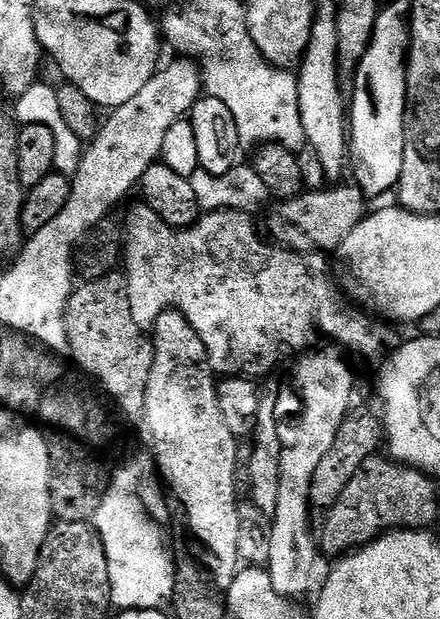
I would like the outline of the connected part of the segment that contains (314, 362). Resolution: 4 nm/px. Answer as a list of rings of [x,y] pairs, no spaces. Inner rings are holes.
[[[327,347],[321,352],[309,351],[297,359],[301,360],[296,364],[292,384],[300,395],[300,413],[296,420],[283,421],[278,430],[278,438],[282,442],[280,481],[277,506],[267,529],[270,556],[266,570],[270,574],[274,590],[289,598],[297,598],[296,596],[307,590],[308,583],[312,580],[312,571],[316,568],[318,540],[314,535],[314,528],[312,532],[308,525],[308,495],[314,470],[318,470],[322,457],[334,446],[334,438],[338,438],[338,430],[344,417],[349,415],[353,407],[352,372],[348,369],[347,362],[339,356],[341,353],[335,347]]]

